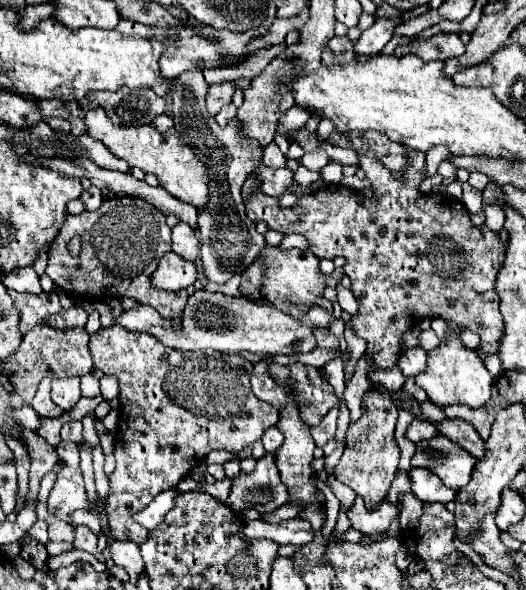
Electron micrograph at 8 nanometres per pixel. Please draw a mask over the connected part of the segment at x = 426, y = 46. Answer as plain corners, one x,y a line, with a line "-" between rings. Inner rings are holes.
436,34
426,40
412,40
408,44
400,44
394,54
406,56
416,54
422,60
448,60
462,54
462,40
458,34

